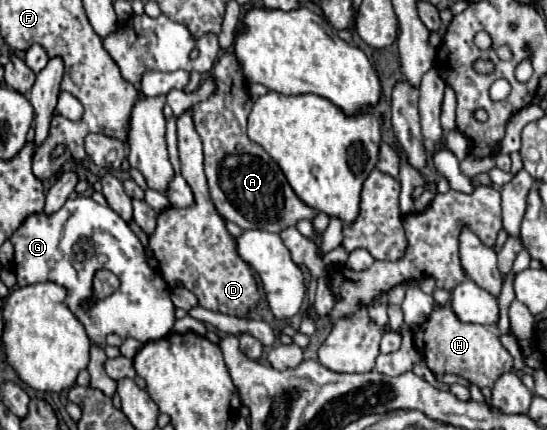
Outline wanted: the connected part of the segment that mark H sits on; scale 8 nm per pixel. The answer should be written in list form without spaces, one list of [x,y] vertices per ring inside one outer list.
[[[449,304],[435,306],[429,320],[423,324],[423,342],[423,360],[433,374],[459,374],[479,388],[493,386],[501,374],[513,368],[513,358],[499,342],[499,334],[493,328],[481,324],[459,322]]]

